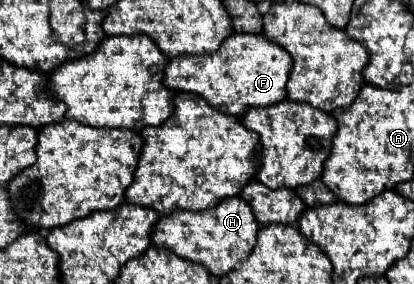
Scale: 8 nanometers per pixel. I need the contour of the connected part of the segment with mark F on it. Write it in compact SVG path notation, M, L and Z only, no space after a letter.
M233 33L213 53L181 55L169 59L165 67L165 85L175 91L189 91L205 97L209 105L231 115L245 115L251 107L269 107L287 97L285 83L293 67L291 55L265 35Z

